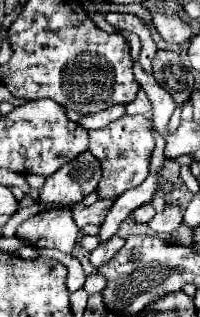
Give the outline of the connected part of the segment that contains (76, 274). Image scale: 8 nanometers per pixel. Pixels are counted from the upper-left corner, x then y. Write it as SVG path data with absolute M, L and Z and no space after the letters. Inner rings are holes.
M51 250L49 256L55 258L55 260L59 260L61 264L65 264L65 268L69 270L69 274L67 274L67 290L69 292L75 292L75 290L83 288L83 284L85 284L85 272L83 272L83 266L81 266L81 262L77 258L73 258L71 254L63 254L59 250Z

